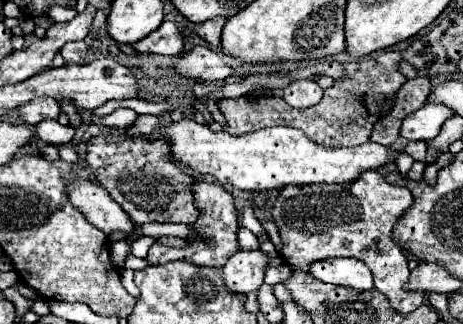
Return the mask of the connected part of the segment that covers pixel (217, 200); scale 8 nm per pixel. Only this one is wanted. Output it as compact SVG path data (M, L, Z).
M198 182L194 186L194 198L196 206L200 208L200 216L194 224L198 230L196 238L190 238L188 248L166 248L162 244L154 244L148 250L148 262L150 264L164 264L164 262L174 262L174 260L186 260L196 266L206 266L206 268L220 268L226 264L226 260L238 250L238 212L234 208L232 196L220 186L220 184L210 184L210 182Z

